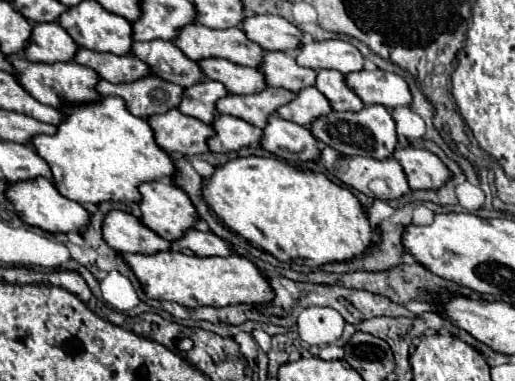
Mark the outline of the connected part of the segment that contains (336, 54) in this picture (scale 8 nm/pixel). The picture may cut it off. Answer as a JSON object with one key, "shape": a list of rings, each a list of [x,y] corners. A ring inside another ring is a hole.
{"shape":[[[342,39],[306,43],[298,49],[296,61],[302,67],[310,67],[314,71],[334,69],[334,71],[340,71],[344,75],[364,69],[362,53],[352,43],[342,41]]]}

